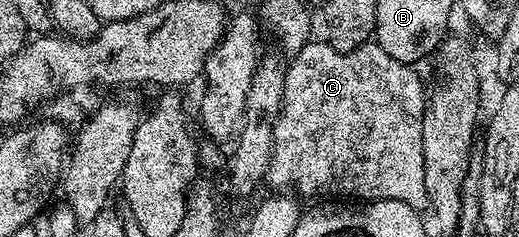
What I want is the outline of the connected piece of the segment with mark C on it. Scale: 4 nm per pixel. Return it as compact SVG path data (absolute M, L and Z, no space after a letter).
M309 40L302 48L294 51L292 62L287 66L285 76L285 92L283 106L279 110L279 118L274 124L273 144L271 145L271 159L265 179L269 187L276 186L276 191L287 192L292 186L296 195L304 194L307 198L315 198L320 194L323 200L397 200L401 204L409 204L409 208L423 212L428 209L427 193L425 192L425 156L421 148L421 128L423 127L423 108L425 105L425 90L419 79L418 69L412 68L401 60L393 60L385 48L372 40L363 46L353 48L342 54L337 52L325 40Z

